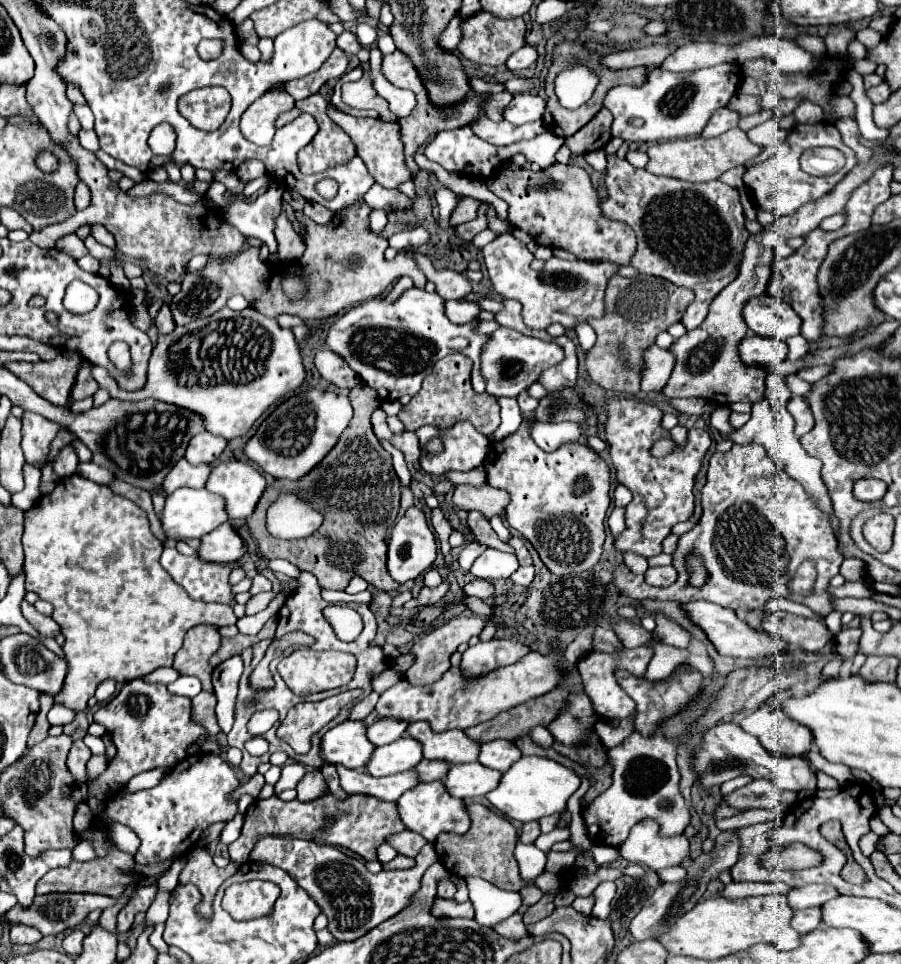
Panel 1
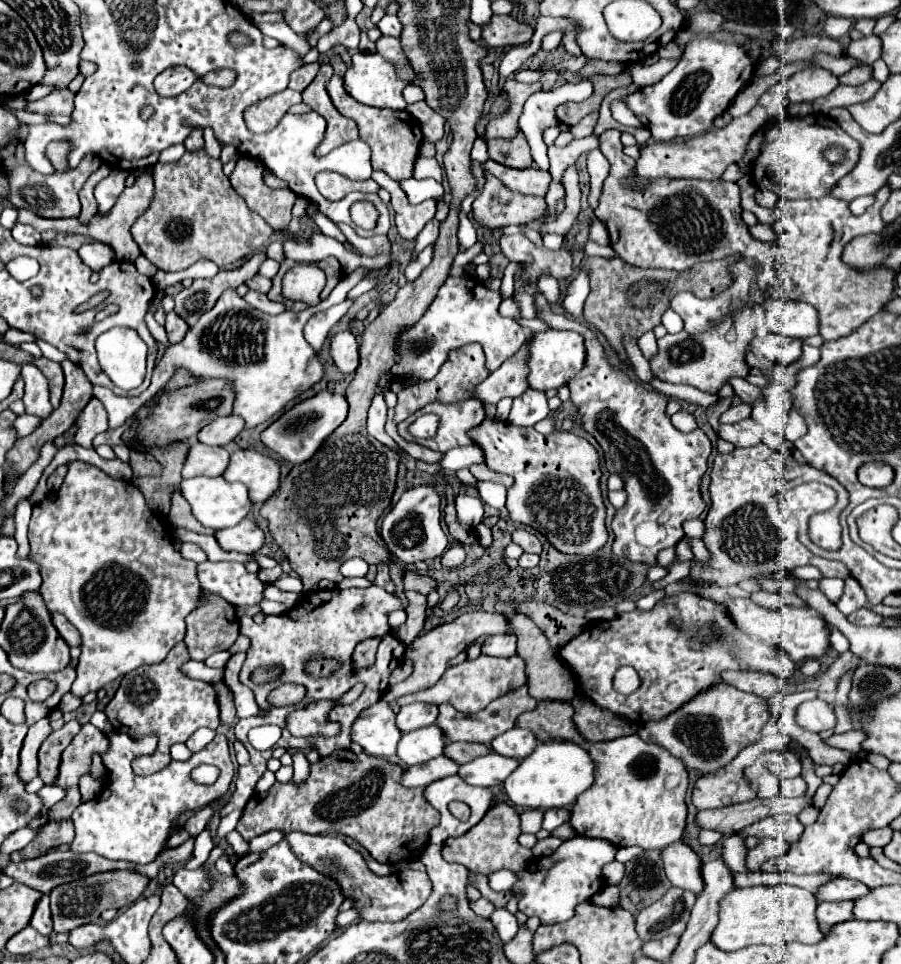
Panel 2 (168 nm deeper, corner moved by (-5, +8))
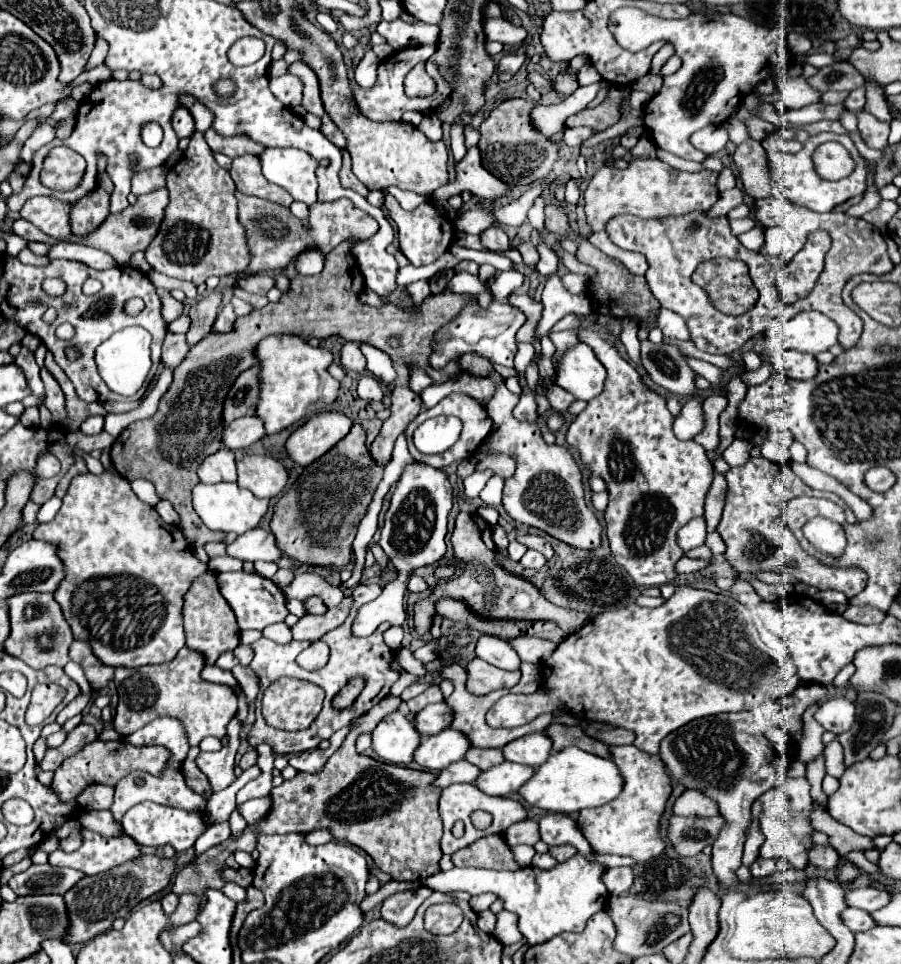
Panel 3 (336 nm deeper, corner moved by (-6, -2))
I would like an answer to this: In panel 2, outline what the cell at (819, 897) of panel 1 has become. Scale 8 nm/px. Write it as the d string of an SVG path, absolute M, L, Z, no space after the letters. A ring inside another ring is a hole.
M835 878L831 882L827 882L825 886L819 888L817 896L821 900L857 900L861 896L869 894L869 888L857 880L849 880L849 878Z

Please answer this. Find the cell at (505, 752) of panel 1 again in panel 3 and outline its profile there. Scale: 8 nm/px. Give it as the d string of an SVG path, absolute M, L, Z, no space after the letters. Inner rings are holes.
M532 732L528 736L522 736L502 748L504 758L516 764L526 764L532 768L538 768L542 762L546 762L548 754L552 752L552 742L542 732Z

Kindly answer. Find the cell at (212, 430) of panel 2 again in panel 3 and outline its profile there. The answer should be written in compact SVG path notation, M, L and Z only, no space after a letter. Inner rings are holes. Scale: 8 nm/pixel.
M244 416L234 422L230 422L222 432L222 446L228 450L240 450L248 448L250 444L258 442L264 436L262 420L256 416Z

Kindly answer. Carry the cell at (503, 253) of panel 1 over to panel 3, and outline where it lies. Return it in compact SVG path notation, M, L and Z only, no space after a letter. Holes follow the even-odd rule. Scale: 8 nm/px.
M486 228L486 232L482 232L480 238L482 238L482 244L494 252L510 250L510 238L500 228Z

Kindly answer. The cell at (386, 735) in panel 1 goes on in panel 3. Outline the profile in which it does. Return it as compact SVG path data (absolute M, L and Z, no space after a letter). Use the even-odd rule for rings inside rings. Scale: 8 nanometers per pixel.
M444 702L430 704L424 710L420 710L418 714L414 714L414 728L420 736L434 736L434 734L442 732L444 728L448 728L450 722L452 722L452 714Z

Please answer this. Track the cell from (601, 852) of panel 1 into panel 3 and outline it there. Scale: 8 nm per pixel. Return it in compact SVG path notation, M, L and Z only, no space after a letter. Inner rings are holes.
M574 854L570 860L556 864L550 870L540 870L534 866L520 868L518 872L494 872L482 868L452 868L448 872L436 872L422 880L424 886L440 892L464 890L470 894L496 892L504 908L518 916L518 928L528 938L528 944L542 944L562 932L582 932L586 920L600 912L608 900L608 890L602 882L606 866L584 858L584 854Z

